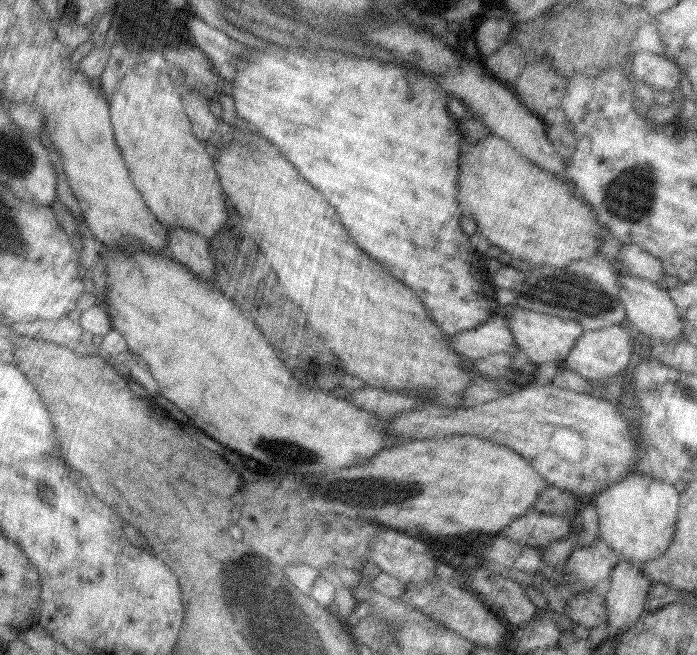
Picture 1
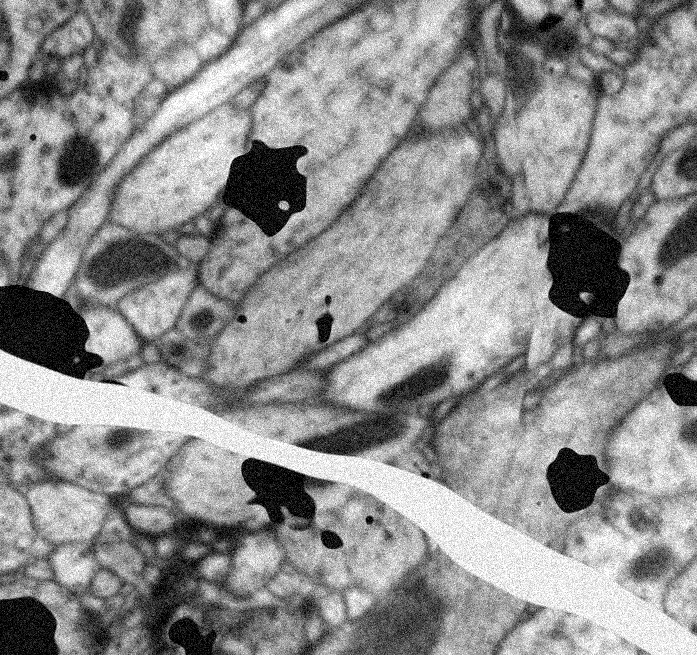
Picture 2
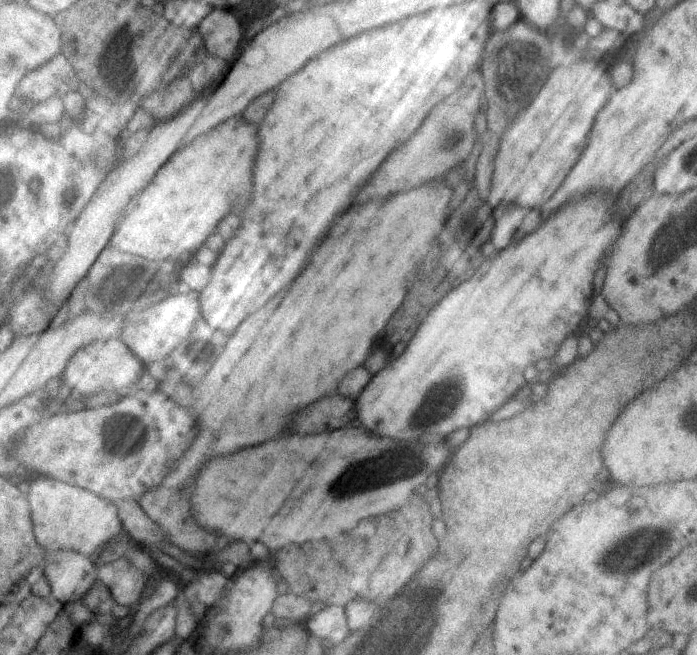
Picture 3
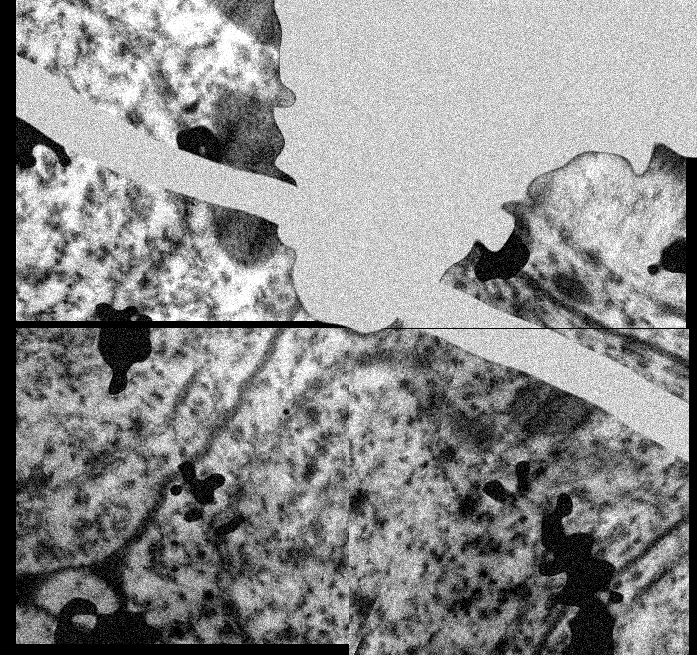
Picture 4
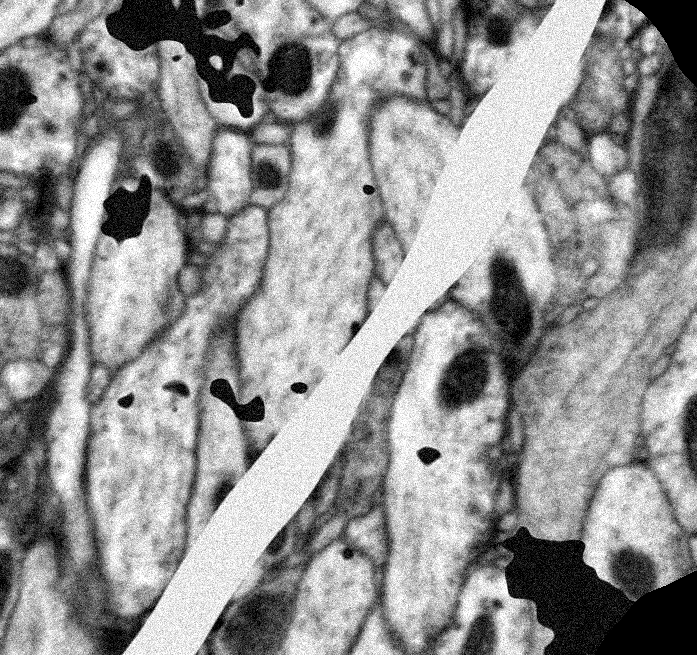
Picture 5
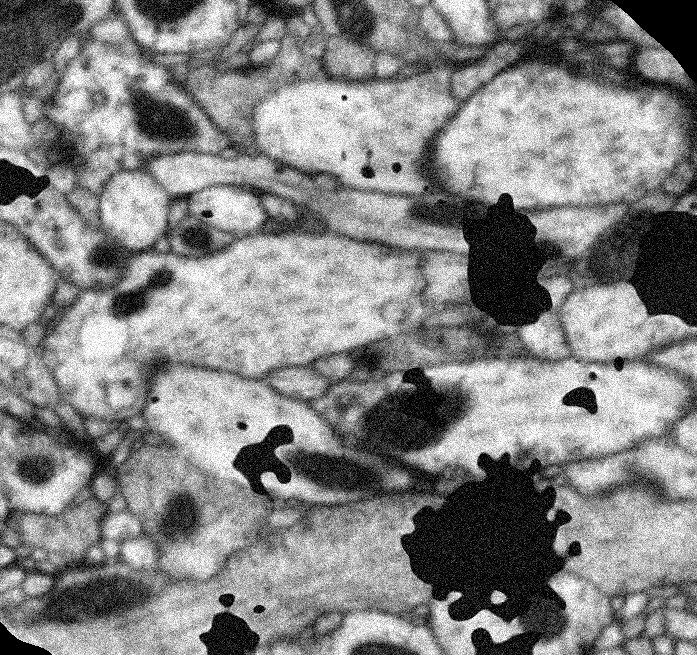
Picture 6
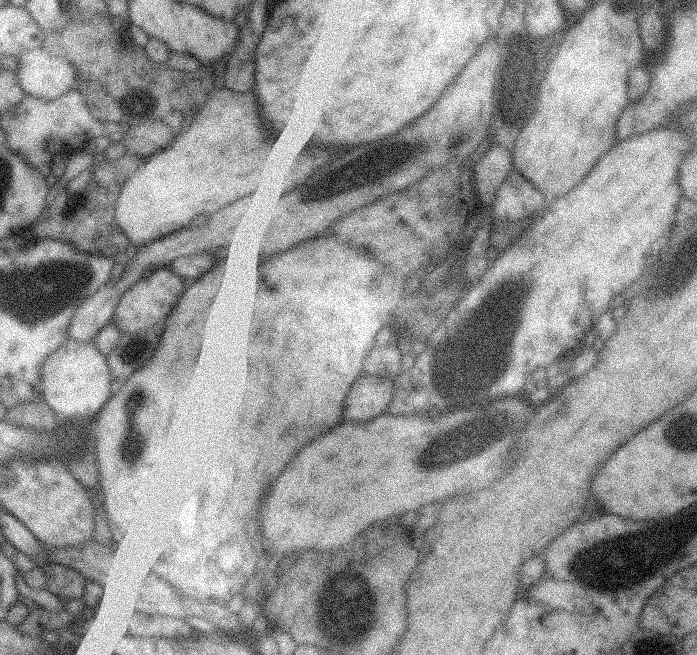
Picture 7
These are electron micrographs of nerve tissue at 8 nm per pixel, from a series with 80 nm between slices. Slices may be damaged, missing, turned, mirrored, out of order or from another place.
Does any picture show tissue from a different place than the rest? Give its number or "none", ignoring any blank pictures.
4

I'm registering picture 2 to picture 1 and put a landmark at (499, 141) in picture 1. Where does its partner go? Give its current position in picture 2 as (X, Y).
(208, 113)

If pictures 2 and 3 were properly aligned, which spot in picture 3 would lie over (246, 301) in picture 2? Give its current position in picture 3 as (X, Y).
(249, 331)

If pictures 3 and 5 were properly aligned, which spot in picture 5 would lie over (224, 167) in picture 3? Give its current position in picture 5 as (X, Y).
(132, 307)

